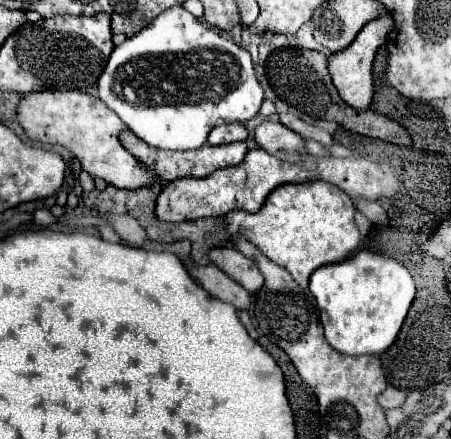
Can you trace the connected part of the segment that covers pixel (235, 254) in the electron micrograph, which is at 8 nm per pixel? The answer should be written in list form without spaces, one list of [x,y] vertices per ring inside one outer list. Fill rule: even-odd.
[[[217,247],[209,251],[209,259],[227,275],[231,275],[249,293],[255,293],[263,285],[263,275],[257,265],[233,247]]]

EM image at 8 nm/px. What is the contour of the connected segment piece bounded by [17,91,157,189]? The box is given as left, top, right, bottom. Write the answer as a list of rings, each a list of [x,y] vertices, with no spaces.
[[[35,91],[21,97],[17,105],[17,121],[25,135],[47,145],[63,145],[81,163],[91,177],[101,177],[109,185],[121,189],[139,189],[157,181],[147,169],[119,143],[119,133],[127,129],[121,119],[107,109],[97,97],[81,91]]]

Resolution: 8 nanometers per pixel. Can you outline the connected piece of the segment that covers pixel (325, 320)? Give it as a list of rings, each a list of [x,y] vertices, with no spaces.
[[[361,249],[343,265],[323,265],[311,275],[309,291],[315,295],[325,339],[345,355],[381,355],[395,341],[415,297],[409,269],[393,257]]]

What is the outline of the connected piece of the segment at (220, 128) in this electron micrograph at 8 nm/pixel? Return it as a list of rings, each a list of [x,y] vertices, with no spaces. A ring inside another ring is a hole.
[[[227,123],[227,125],[217,125],[209,137],[209,145],[225,145],[225,143],[235,143],[235,141],[245,141],[247,139],[247,129],[241,123]]]

